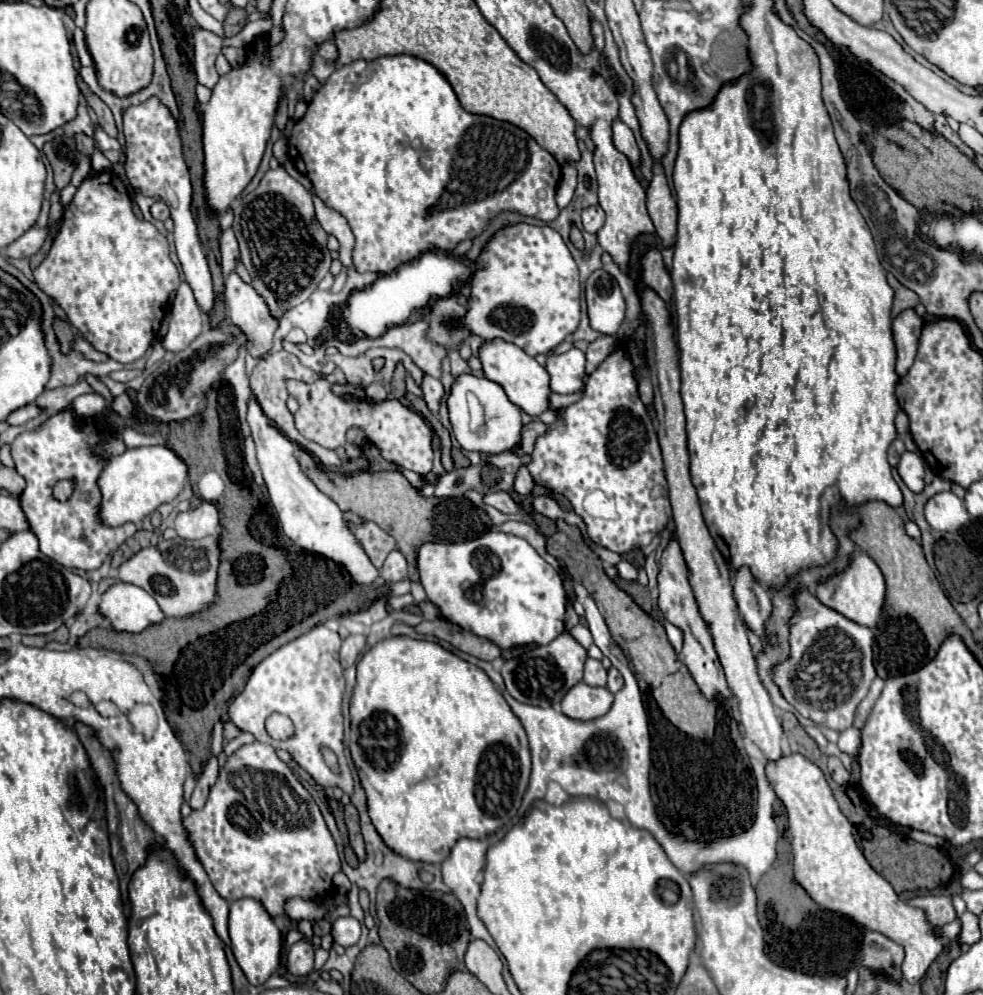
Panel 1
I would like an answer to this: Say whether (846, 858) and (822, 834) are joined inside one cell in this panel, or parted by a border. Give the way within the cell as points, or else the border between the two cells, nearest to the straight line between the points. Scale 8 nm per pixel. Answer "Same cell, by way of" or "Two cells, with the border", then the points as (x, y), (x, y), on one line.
Same cell, by way of (833, 849)

